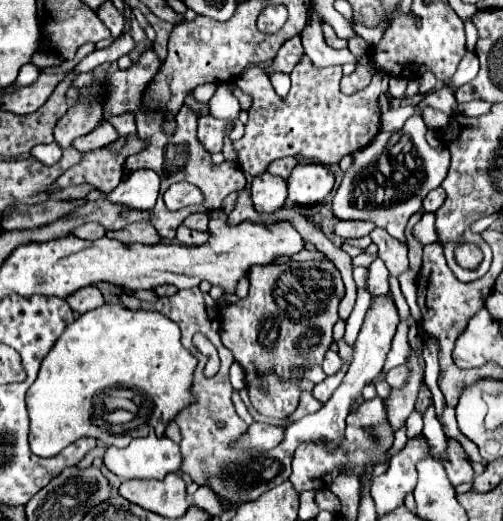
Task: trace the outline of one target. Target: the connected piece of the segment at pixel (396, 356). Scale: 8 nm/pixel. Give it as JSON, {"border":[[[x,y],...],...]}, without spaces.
{"border":[[[409,316],[405,322],[399,322],[397,334],[395,334],[395,338],[393,338],[391,352],[389,352],[387,362],[385,362],[385,366],[383,366],[383,374],[387,374],[387,372],[389,372],[391,368],[395,368],[395,366],[401,366],[401,364],[407,362],[407,356],[409,356],[407,332],[409,332],[409,328],[411,328],[413,324],[417,324],[417,322],[413,320],[413,316]]]}

